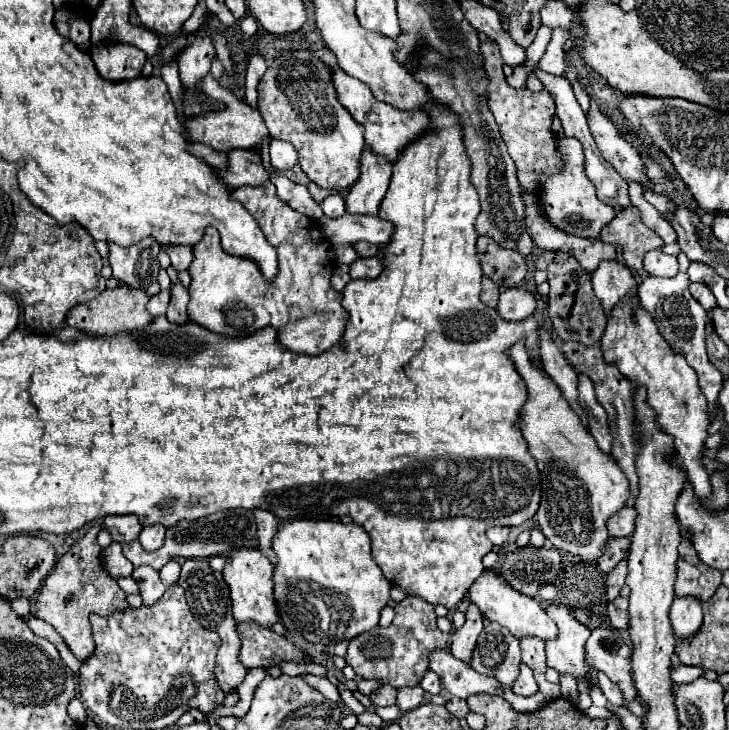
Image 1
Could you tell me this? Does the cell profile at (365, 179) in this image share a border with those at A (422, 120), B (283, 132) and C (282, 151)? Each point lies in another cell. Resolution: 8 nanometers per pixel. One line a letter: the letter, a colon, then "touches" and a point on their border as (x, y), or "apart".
A: touches (379, 155)
B: touches (359, 168)
C: apart

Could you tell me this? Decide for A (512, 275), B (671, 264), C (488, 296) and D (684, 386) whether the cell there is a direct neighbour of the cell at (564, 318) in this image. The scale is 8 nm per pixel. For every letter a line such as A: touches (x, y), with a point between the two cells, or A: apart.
A: apart
B: apart
C: apart
D: touches (604, 329)

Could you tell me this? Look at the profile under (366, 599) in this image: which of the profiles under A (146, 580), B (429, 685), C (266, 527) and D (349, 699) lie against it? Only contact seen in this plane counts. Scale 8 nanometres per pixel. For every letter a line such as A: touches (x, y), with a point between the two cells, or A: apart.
A: apart
B: apart
C: touches (272, 546)
D: apart

